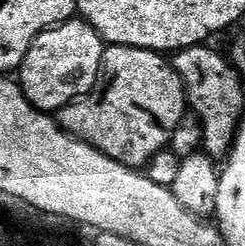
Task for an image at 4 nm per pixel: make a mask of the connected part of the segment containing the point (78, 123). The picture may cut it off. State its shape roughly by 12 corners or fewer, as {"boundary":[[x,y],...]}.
{"boundary":[[110,45],[66,133],[130,167],[172,142],[185,84],[162,54]]}

